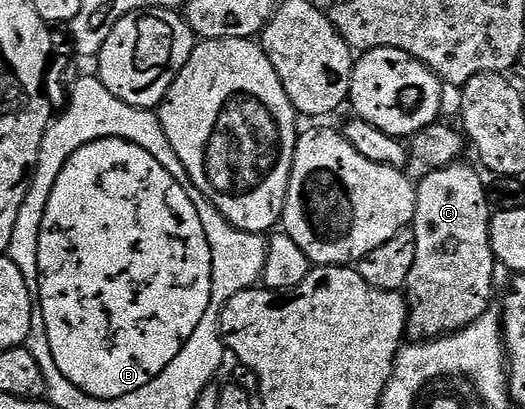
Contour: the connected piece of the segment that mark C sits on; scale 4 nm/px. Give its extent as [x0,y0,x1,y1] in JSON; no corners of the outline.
[405,162,497,342]

